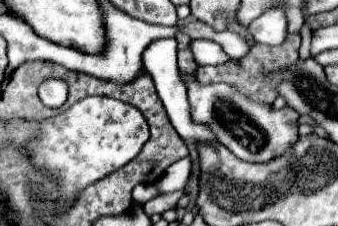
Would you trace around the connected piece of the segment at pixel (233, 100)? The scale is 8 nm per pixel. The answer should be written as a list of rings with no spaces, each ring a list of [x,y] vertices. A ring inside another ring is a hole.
[[[191,82],[187,84],[189,90],[189,104],[193,120],[199,124],[207,124],[217,140],[229,148],[239,160],[247,162],[269,162],[273,158],[283,156],[295,142],[297,142],[297,118],[299,114],[291,110],[289,106],[281,110],[273,110],[267,104],[253,102],[245,96],[241,96],[233,86],[229,84],[199,84]]]

